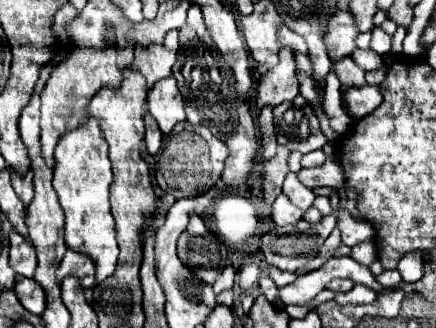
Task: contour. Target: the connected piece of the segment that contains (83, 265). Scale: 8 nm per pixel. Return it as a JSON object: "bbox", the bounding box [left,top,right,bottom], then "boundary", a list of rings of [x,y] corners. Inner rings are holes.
{"bbox":[56,249,96,287],"boundary":[[[68,249],[62,263],[58,265],[56,279],[62,285],[64,277],[70,277],[70,275],[78,277],[84,287],[94,287],[94,283],[96,283],[96,279],[94,279],[94,263],[90,261],[90,257],[82,255],[82,253],[74,253],[74,251]]]}

